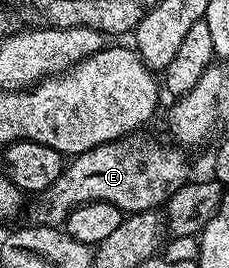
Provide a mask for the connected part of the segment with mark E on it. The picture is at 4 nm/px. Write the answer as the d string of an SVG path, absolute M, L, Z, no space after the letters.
M142 136L105 142L88 152L73 155L65 163L62 175L33 195L34 203L25 207L29 225L65 227L70 211L85 202L107 202L127 215L165 207L166 201L188 180L186 158L182 155L185 153L177 145L161 146L150 138L138 137Z

